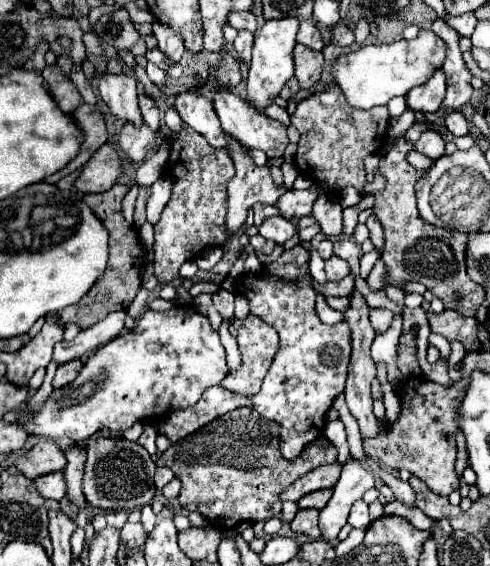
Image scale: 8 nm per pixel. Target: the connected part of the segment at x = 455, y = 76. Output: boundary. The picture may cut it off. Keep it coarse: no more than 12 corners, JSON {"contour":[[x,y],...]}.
{"contour":[[435,19],[431,27],[447,45],[443,111],[461,109],[473,95],[461,59],[459,35]]}

